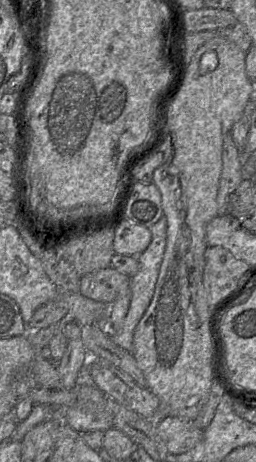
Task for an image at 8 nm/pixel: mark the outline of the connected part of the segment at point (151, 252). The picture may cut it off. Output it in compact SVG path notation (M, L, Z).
M163 214L163 216L149 229L152 234L149 246L141 254L135 256L137 257L139 268L136 274L130 277L131 301L128 312L126 314L122 327L118 331L110 331L113 341L118 346L131 352L133 347L133 336L135 328L152 300L155 291L155 285L159 275L160 266L163 260L167 239L166 216Z

